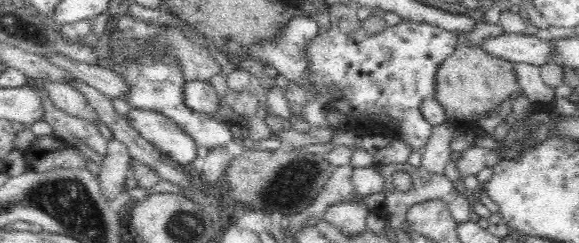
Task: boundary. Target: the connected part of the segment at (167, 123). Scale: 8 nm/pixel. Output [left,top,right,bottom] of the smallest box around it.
[126,109,202,167]

